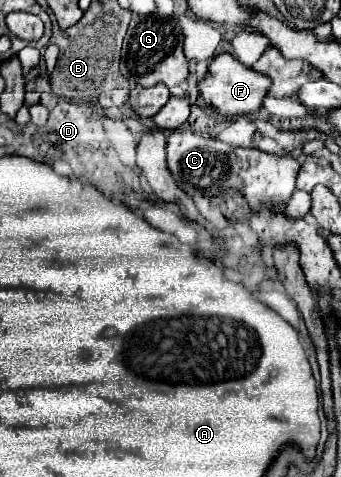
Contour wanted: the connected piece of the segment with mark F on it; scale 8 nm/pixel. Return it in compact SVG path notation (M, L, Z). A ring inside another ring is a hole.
M230 53L216 55L212 59L212 63L208 65L206 77L198 83L200 95L206 101L206 105L212 107L216 113L226 115L226 117L234 117L234 115L242 115L242 113L256 113L260 109L260 103L262 103L268 87L270 87L268 77L264 77L262 73L256 73L254 69L242 65Z

